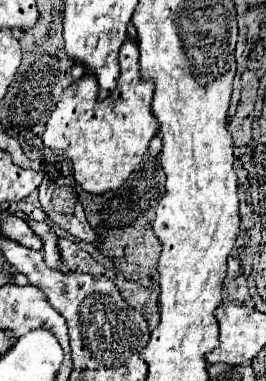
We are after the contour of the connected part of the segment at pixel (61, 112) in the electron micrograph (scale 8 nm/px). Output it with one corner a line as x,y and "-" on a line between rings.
124,42
120,48
120,80
114,94
106,100
98,100
96,78
92,74
84,74
62,92
48,118
42,142
50,150
62,150
72,160
74,180
82,186
82,190
90,194
116,190
142,162
150,140
158,132
158,122
150,110
152,94
154,84
144,82
140,76
136,42

